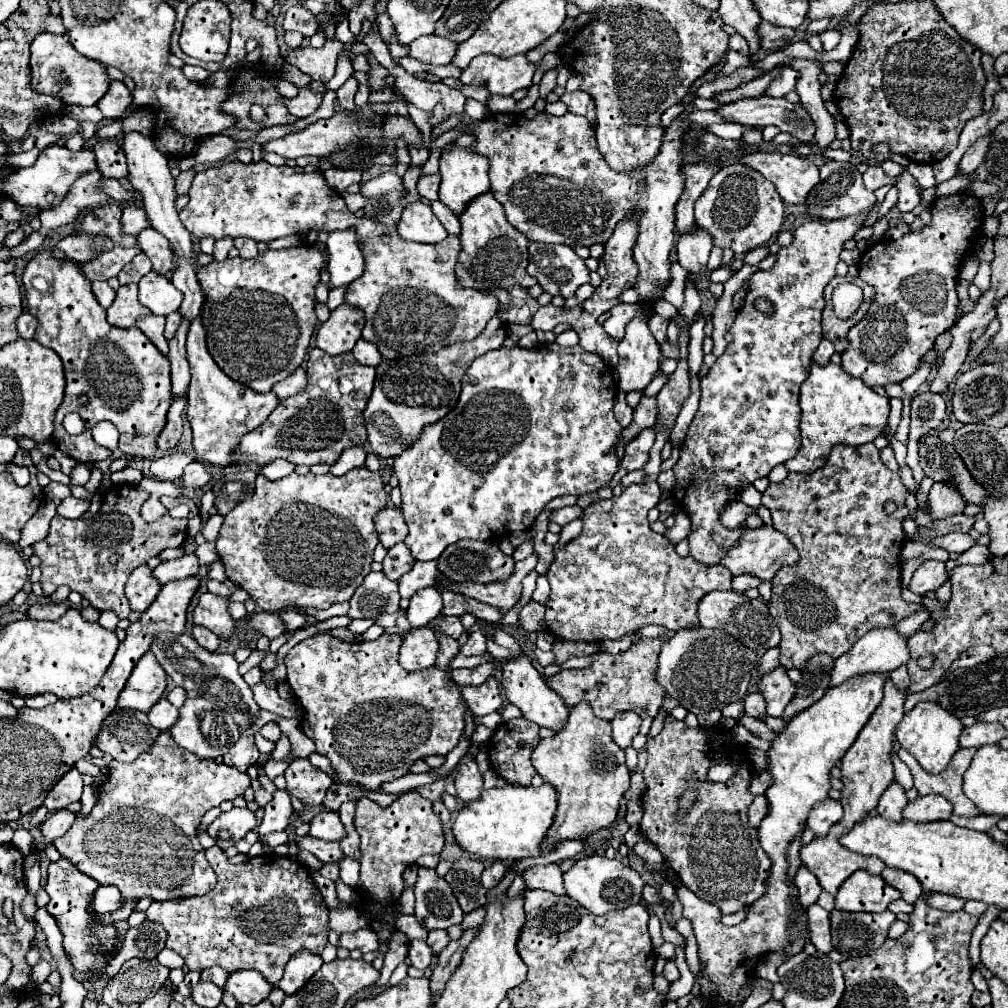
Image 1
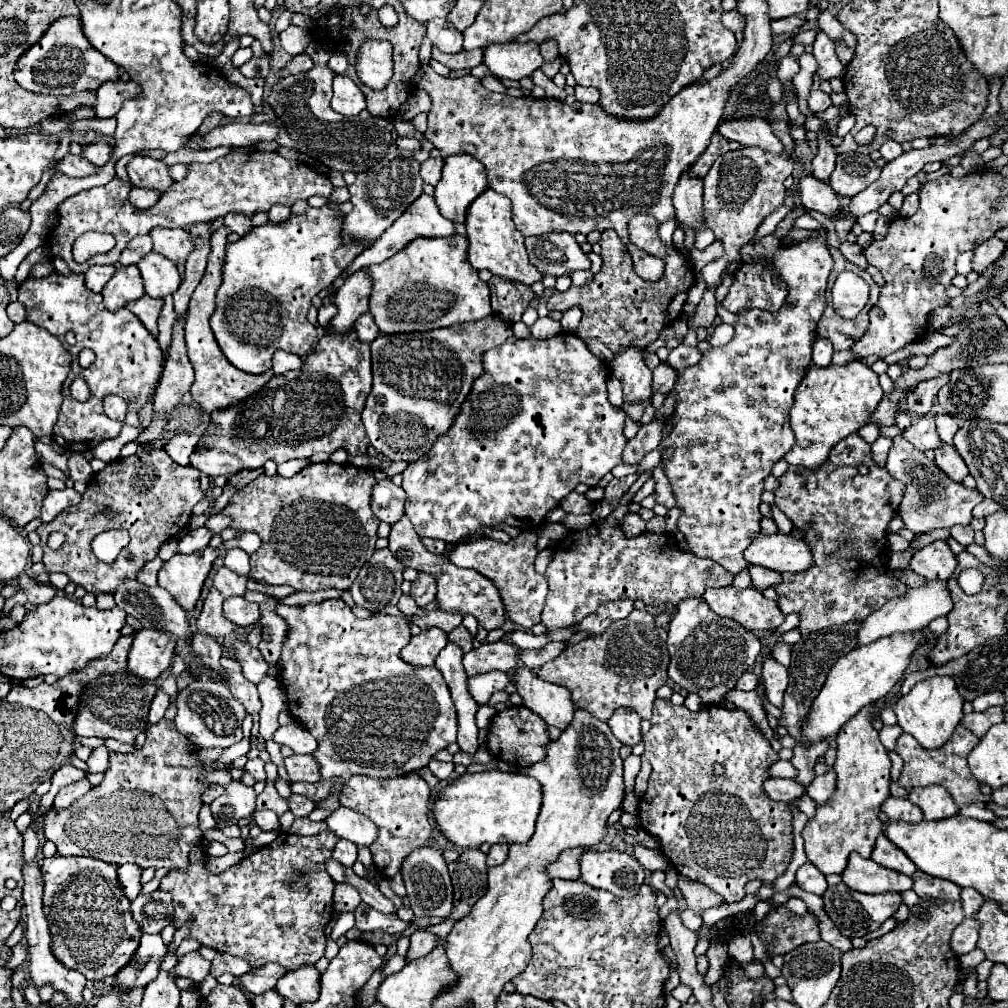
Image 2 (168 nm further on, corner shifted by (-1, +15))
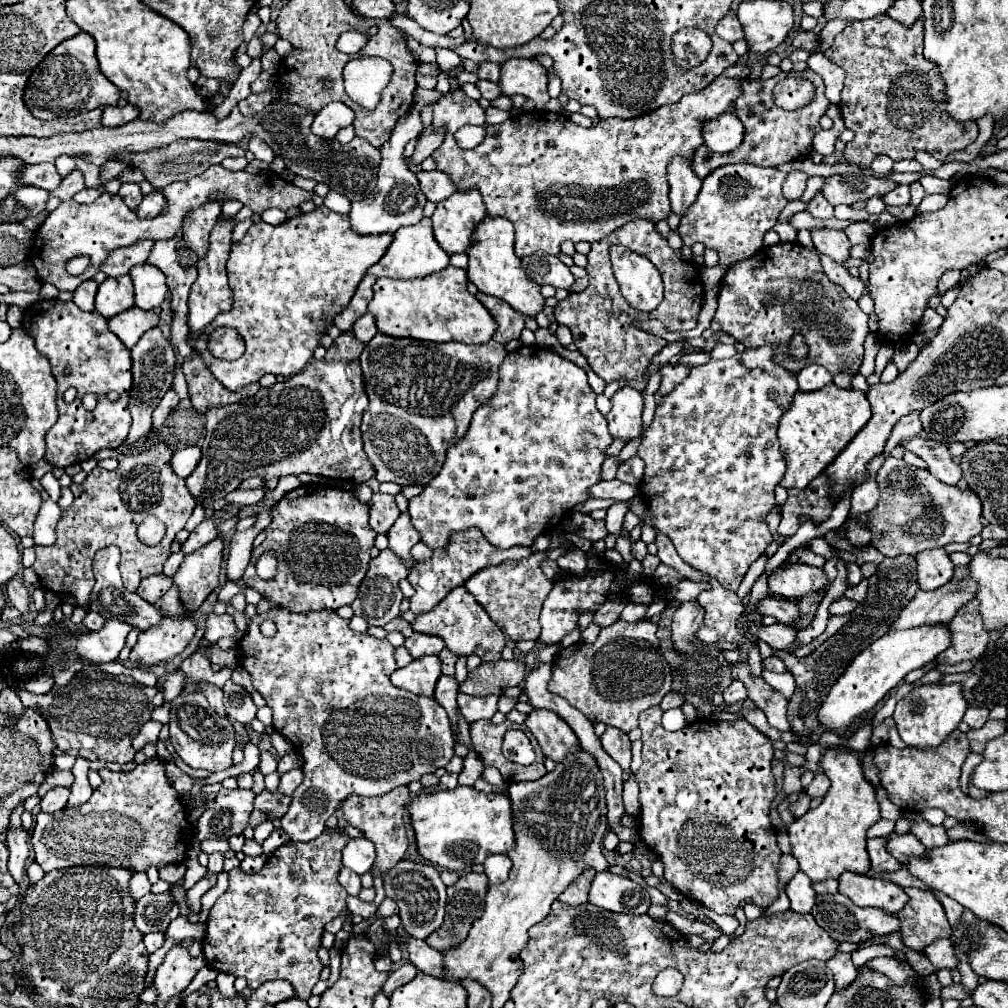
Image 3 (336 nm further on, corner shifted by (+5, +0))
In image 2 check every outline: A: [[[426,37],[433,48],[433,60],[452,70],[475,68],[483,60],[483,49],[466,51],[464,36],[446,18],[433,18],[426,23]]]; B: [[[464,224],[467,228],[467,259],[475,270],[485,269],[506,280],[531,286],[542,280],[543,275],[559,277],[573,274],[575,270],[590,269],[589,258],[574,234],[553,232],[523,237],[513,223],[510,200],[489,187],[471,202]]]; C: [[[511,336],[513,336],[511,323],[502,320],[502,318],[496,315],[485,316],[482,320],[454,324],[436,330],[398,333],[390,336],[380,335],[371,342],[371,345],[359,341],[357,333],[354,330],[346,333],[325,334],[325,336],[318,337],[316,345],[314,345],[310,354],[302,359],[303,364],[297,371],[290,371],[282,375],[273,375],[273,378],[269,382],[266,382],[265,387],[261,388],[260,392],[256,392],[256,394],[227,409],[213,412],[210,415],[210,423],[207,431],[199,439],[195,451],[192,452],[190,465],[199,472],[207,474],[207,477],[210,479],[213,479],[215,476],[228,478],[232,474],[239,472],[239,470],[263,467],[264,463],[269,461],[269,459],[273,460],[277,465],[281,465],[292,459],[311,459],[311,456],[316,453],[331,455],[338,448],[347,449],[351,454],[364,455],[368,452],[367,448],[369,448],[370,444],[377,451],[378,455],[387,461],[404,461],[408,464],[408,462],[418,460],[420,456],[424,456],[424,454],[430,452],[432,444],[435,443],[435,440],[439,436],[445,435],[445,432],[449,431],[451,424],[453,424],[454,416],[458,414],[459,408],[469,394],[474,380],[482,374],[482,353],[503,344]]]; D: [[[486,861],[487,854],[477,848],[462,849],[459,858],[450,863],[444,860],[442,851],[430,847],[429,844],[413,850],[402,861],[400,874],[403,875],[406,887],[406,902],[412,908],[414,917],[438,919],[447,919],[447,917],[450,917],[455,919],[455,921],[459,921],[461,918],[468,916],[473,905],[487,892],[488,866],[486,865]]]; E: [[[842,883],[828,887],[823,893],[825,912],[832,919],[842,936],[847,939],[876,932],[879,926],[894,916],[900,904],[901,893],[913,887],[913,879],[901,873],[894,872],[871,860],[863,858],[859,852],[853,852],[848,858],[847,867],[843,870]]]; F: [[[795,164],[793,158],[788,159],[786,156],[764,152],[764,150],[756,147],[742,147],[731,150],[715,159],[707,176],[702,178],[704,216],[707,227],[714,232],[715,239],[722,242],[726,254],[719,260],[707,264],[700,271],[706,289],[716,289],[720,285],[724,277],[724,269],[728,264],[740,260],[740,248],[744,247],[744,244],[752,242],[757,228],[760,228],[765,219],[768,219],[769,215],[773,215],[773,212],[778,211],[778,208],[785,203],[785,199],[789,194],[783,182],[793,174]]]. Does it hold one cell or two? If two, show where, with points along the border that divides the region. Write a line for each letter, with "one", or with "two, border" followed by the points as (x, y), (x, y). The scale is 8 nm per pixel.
A: two, border (437, 48), (448, 53), (463, 49)
B: two, border (524, 237), (523, 242), (528, 260), (542, 275)
C: two, border (370, 345), (371, 389), (366, 396), (360, 413), (361, 422), (370, 443)
D: two, border (448, 863), (447, 871), (453, 889), (453, 907), (450, 916)
E: two, border (842, 883), (862, 893), (873, 894), (884, 891), (897, 891), (900, 893)
F: one

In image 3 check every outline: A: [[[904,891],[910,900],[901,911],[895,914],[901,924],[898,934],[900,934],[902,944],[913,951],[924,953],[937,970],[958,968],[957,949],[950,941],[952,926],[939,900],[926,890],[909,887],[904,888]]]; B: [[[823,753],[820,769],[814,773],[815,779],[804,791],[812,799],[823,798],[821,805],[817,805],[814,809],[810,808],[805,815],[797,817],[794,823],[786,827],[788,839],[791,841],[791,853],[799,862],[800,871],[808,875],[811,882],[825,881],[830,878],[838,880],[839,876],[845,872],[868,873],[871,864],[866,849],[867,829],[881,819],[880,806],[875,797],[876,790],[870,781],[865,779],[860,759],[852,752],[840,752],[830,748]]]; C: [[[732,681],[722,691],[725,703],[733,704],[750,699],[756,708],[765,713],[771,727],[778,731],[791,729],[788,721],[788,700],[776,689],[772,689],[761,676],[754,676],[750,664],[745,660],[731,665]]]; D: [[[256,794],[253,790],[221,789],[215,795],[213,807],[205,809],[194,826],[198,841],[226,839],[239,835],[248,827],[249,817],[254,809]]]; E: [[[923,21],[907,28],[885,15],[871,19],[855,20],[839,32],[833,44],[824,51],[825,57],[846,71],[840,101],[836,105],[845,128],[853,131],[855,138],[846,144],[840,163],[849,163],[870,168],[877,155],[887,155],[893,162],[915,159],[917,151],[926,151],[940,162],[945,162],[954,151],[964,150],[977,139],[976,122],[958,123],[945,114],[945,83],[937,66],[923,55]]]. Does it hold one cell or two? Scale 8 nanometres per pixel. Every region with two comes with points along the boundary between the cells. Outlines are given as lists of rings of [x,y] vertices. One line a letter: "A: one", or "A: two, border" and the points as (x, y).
A: two, border (949, 939), (936, 938), (924, 952)
B: two, border (820, 769), (829, 780), (829, 786), (823, 797)
C: two, border (732, 680), (738, 679), (742, 683), (745, 687), (747, 698)
D: one
E: one

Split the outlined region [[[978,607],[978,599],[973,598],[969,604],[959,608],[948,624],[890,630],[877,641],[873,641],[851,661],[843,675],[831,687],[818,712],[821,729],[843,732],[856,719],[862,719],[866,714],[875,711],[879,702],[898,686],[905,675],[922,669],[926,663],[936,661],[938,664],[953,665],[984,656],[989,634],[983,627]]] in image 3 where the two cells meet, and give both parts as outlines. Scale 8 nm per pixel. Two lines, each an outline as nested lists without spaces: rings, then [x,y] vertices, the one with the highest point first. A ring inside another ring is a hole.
[[[973,598],[969,604],[955,614],[948,623],[951,633],[951,646],[938,655],[938,664],[959,664],[984,656],[988,646],[989,634],[983,627],[983,620],[978,610],[979,601]]]
[[[948,624],[888,631],[880,639],[873,641],[867,649],[863,649],[831,687],[818,712],[821,729],[843,732],[856,719],[862,719],[875,711],[879,702],[898,686],[905,675],[922,669],[926,663],[936,661],[938,655],[943,654],[950,646],[951,633]]]

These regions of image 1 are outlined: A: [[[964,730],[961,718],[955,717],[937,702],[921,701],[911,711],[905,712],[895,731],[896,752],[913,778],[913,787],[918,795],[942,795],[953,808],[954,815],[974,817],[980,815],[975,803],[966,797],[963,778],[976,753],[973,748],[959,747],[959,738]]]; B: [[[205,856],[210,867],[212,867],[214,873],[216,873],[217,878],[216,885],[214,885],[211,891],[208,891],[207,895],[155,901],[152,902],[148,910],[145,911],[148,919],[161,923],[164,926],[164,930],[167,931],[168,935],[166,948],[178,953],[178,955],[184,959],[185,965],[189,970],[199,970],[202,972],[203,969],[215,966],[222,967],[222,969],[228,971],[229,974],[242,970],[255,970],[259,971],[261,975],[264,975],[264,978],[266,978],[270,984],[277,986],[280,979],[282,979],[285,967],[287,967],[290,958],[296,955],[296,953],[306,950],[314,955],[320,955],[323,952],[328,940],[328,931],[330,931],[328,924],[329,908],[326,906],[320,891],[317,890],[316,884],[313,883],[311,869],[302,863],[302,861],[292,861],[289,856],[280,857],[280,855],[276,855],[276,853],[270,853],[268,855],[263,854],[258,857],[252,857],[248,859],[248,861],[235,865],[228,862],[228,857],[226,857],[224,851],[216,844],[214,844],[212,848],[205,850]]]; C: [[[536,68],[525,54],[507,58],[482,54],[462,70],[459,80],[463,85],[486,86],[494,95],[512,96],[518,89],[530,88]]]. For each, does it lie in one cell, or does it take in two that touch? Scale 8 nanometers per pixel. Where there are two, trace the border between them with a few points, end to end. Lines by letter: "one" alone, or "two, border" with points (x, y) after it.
A: two, border (959, 747), (944, 768), (936, 773), (927, 772), (904, 748), (898, 748)
B: one
C: one

